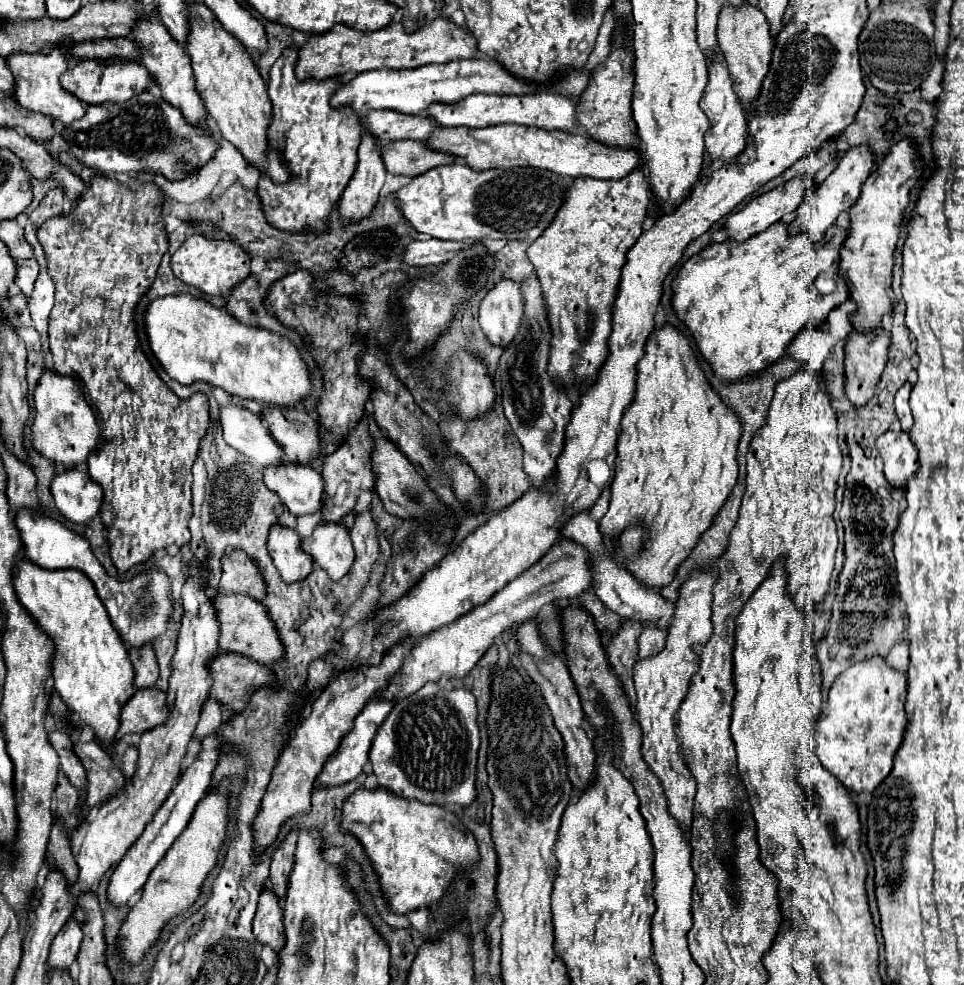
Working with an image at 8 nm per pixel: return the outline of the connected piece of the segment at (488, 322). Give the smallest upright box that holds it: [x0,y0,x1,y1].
[480,278,524,348]

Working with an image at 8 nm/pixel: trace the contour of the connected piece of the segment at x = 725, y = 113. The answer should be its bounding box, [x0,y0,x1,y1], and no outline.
[700,48,748,164]

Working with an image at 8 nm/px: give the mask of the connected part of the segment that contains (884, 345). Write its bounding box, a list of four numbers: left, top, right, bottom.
[846,328,890,406]

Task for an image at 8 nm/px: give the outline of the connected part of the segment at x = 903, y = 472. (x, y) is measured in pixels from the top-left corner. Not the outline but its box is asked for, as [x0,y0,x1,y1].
[876,430,918,488]

